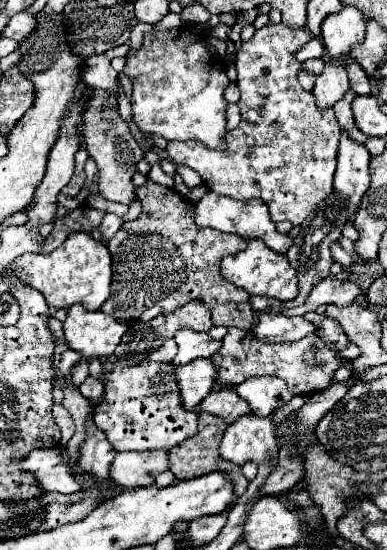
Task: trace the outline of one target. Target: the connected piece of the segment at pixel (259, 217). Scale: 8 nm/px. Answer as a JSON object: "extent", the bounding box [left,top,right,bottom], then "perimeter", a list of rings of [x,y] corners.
{"extent":[195,191,293,255],"perimeter":[[[207,191],[207,193],[203,195],[203,199],[195,203],[195,223],[197,223],[199,227],[213,227],[213,229],[225,231],[225,233],[231,231],[231,233],[241,235],[243,239],[263,239],[265,245],[267,245],[271,251],[277,251],[277,253],[283,253],[283,255],[285,255],[285,251],[289,251],[289,247],[293,245],[293,237],[281,235],[281,233],[275,229],[275,223],[271,221],[271,215],[269,215],[269,209],[267,209],[267,205],[265,205],[261,199],[237,201],[237,199],[231,199],[231,197],[225,197],[225,195]]]}

